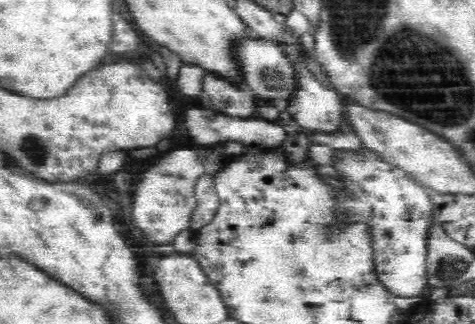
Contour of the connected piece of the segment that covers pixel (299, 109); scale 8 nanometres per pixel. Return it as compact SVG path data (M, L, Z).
M296 55L296 64L301 68L301 92L289 103L288 113L293 117L293 123L310 132L318 132L327 136L344 135L349 132L349 125L345 115L345 106L342 105L340 92L328 89L324 83L314 78L310 70L302 63L300 55Z

